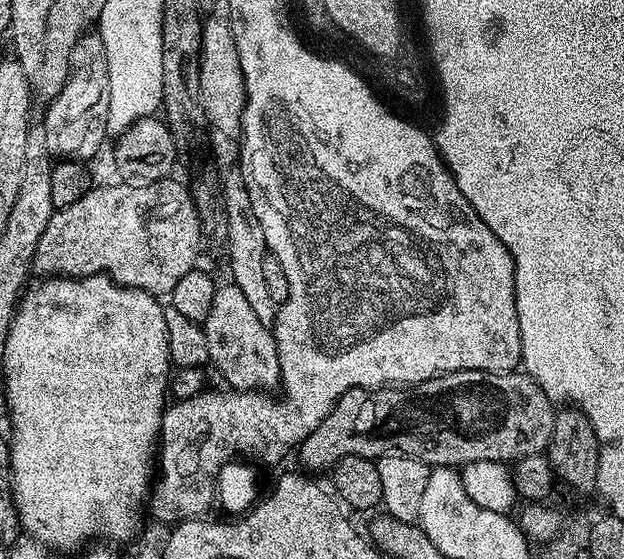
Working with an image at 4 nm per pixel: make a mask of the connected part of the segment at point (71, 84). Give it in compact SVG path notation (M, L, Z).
M85 33L74 45L72 65L68 69L68 80L62 89L47 104L43 112L47 144L53 156L61 160L89 161L100 151L104 135L109 134L108 110L110 109L110 73L106 69L106 49L98 33Z

